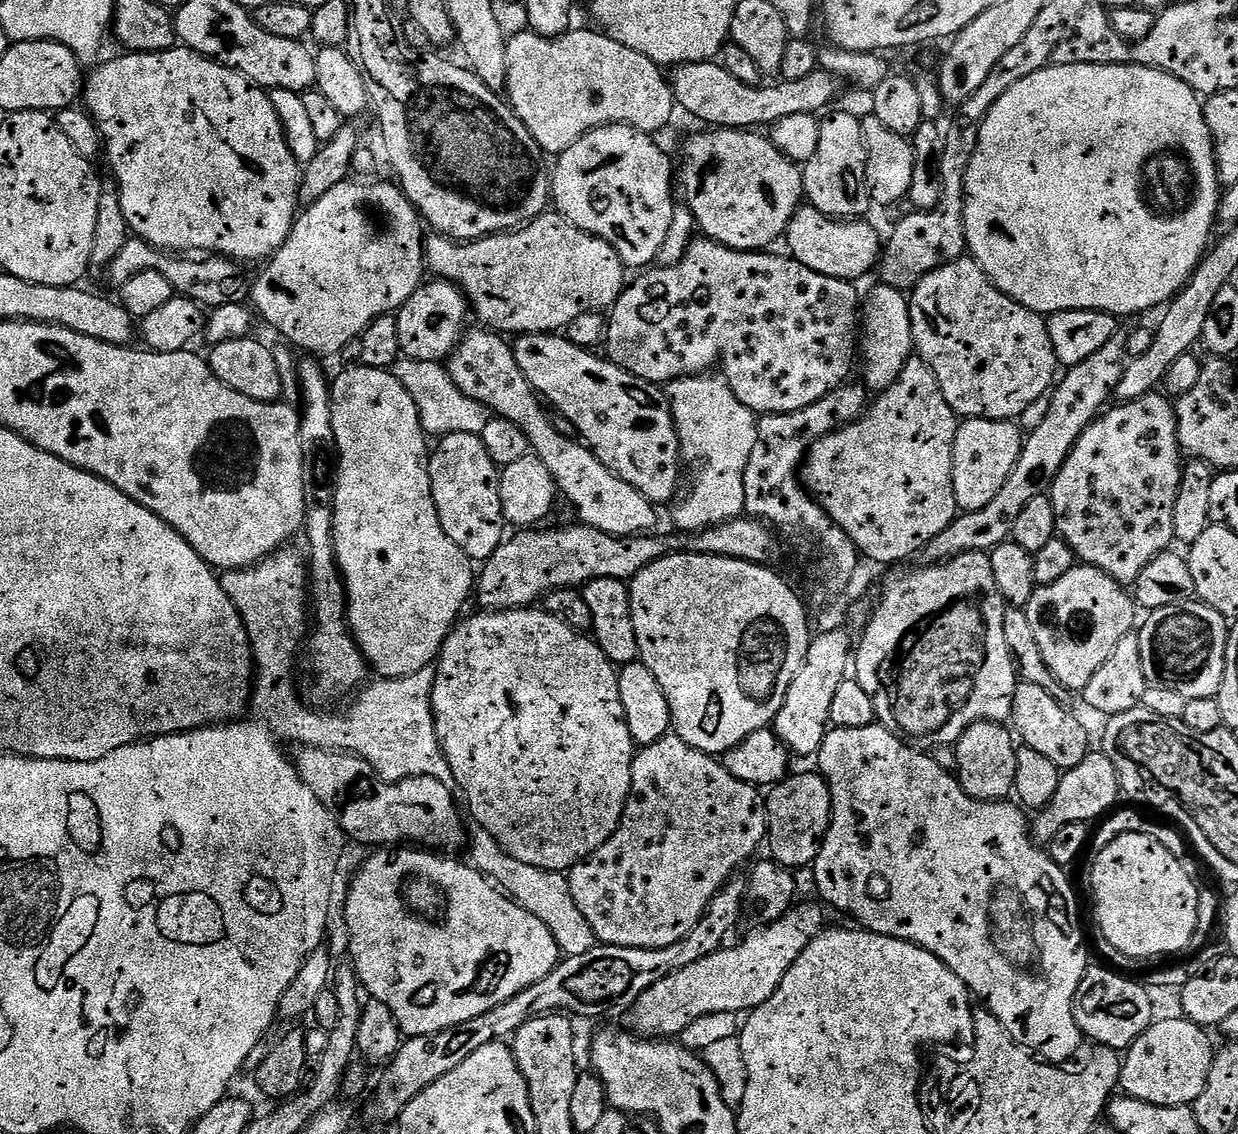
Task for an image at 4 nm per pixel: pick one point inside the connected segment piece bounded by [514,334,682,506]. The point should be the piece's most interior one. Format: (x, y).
(627, 422)

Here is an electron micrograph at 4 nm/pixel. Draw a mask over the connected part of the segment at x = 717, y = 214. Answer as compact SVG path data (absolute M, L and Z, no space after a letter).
M712 128L711 130L700 130L697 136L692 136L684 144L684 161L678 164L678 192L684 195L683 203L692 211L692 218L697 229L700 228L705 237L714 242L718 242L727 248L733 248L739 252L758 252L761 250L771 249L772 243L776 239L783 237L788 231L790 222L796 216L797 210L802 206L804 195L804 173L801 165L791 160L786 154L782 154L782 150L778 150L778 146L774 146L774 142L767 135L761 134L756 130L741 130L738 128Z

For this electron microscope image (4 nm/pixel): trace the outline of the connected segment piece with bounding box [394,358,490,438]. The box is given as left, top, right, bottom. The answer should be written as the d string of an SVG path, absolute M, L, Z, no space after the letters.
M401 358L394 365L394 375L406 390L410 390L410 398L414 398L414 406L418 406L420 411L420 424L429 437L443 438L450 434L479 436L482 430L486 430L490 418L487 406L474 402L474 398L466 398L466 394L454 386L454 378L450 378L443 363Z

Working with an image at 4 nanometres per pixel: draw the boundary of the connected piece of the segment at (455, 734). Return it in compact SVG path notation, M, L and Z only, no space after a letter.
M539 607L531 608L515 608L514 610L506 610L505 612L490 612L487 610L477 611L477 616L461 619L453 628L452 633L446 638L446 642L442 646L438 663L435 665L436 681L434 682L434 690L432 691L432 713L436 719L436 733L438 734L438 742L442 746L442 750L446 754L446 762L452 771L452 779L455 787L464 791L464 800L468 803L468 812L476 819L475 823L486 829L489 834L498 842L498 846L502 846L502 850L506 850L506 854L510 854L514 858L518 858L518 862L522 862L526 866L538 866L542 870L550 870L551 872L567 873L575 864L583 864L590 854L594 854L594 850L598 850L598 846L602 846L614 834L614 830L618 830L620 819L624 813L624 807L628 801L630 794L630 786L632 785L632 757L634 755L634 741L630 734L630 726L626 722L626 714L622 710L622 694L618 690L618 668L617 665L610 663L606 658L606 654L602 654L602 650L596 645L595 639L591 635L576 632L570 626L566 626L566 622L561 620L559 616L551 616L550 613L541 610Z

